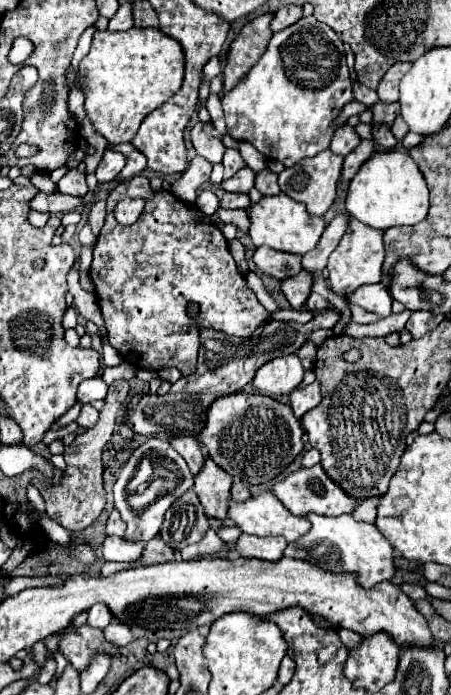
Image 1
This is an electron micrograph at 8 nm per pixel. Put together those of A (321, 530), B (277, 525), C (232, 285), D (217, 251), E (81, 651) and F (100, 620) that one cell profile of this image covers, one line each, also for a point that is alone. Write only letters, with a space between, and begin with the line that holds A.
A
B
C D
E
F

